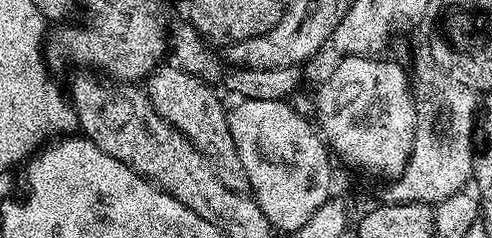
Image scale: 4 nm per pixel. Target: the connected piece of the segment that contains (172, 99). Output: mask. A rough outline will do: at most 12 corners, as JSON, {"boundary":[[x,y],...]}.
{"boundary":[[172,62],[146,80],[154,110],[235,192],[246,170],[229,109],[209,81]]}

